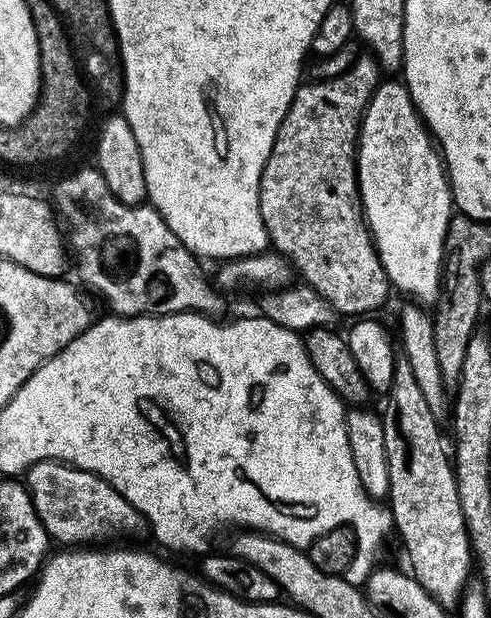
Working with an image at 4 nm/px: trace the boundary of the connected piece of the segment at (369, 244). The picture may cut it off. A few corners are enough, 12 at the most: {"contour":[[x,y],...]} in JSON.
{"contour":[[299,84],[260,179],[269,244],[335,314],[392,293],[358,190],[380,84]]}

